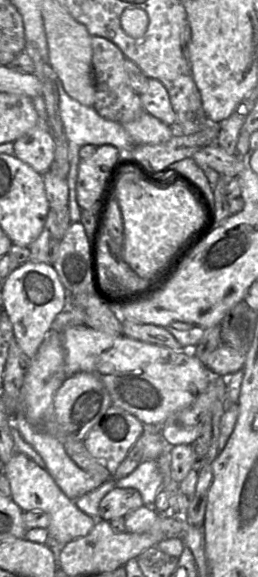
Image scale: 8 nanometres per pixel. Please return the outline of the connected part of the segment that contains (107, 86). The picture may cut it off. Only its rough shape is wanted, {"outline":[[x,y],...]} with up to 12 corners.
{"outline":[[92,36],[93,108],[124,124],[143,112],[126,57]]}

